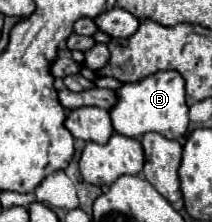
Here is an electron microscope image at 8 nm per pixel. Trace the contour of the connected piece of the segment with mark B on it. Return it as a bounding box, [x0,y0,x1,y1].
[109,72,189,138]

